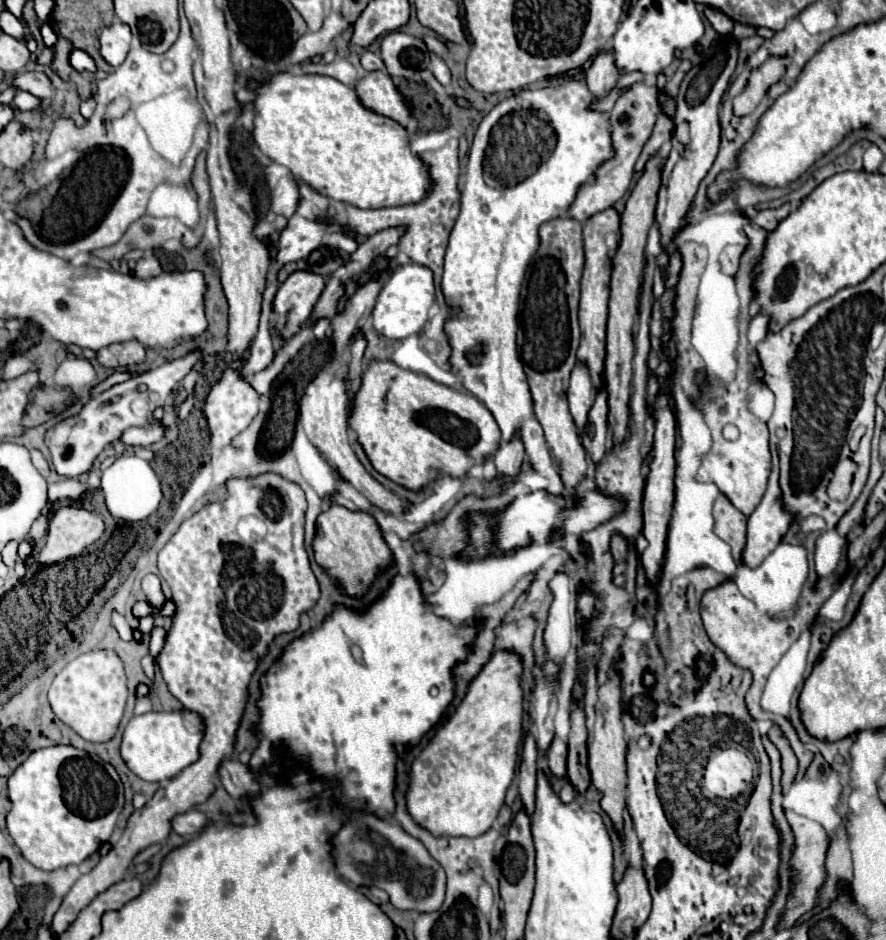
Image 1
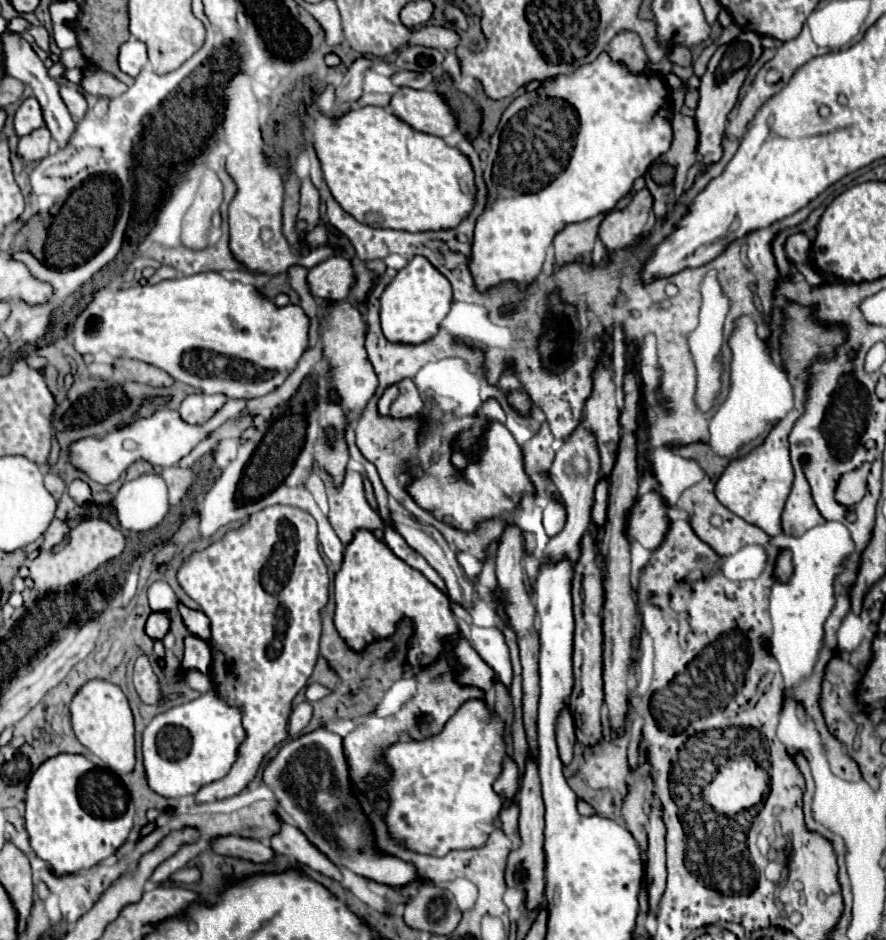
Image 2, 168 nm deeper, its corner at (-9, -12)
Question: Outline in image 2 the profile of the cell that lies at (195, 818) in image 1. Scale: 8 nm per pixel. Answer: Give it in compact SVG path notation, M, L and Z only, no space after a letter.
M224 836L214 842L212 848L216 854L222 856L232 856L232 858L242 858L250 860L254 864L266 864L274 860L274 850L256 842L256 840L246 840L240 836Z

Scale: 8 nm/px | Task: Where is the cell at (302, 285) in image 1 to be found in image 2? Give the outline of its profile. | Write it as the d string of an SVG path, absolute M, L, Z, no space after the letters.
M336 248L328 260L316 264L310 270L308 284L314 296L330 300L346 300L356 284L354 266L344 256L344 252Z

